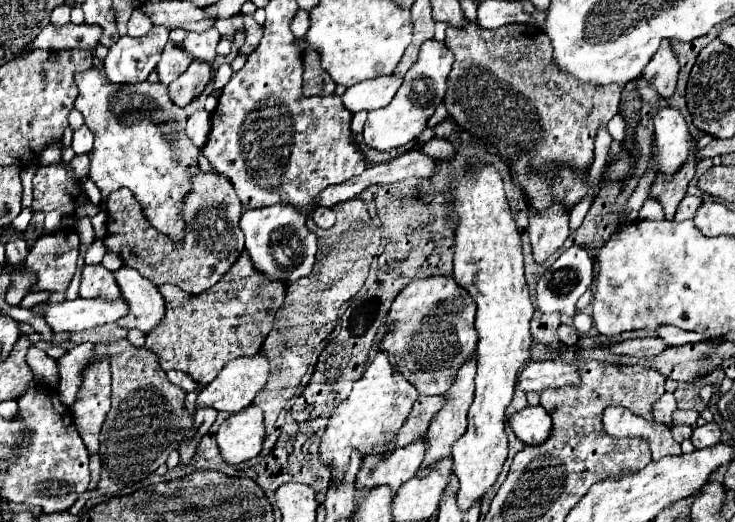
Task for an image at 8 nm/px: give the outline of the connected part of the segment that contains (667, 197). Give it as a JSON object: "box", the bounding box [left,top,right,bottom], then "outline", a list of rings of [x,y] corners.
{"box":[650,156,696,220],"outline":[[[688,156],[688,160],[684,162],[684,168],[680,168],[680,172],[672,176],[672,180],[664,180],[664,176],[656,176],[650,194],[664,206],[666,218],[670,220],[674,218],[674,212],[680,200],[686,196],[688,182],[694,178],[694,170],[696,170],[696,158]]]}

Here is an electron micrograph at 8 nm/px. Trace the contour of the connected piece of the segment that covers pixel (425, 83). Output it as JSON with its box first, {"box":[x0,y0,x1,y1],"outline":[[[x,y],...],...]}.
{"box":[362,40,454,152],"outline":[[[436,40],[424,42],[420,48],[420,54],[418,54],[418,62],[406,72],[404,84],[400,86],[400,90],[396,92],[392,102],[386,108],[380,108],[380,110],[374,110],[368,114],[364,132],[362,132],[364,142],[378,152],[388,152],[388,150],[400,148],[400,146],[416,140],[424,132],[426,122],[434,114],[436,106],[444,100],[452,62],[454,62],[452,50],[448,50],[442,42],[436,42]]]}

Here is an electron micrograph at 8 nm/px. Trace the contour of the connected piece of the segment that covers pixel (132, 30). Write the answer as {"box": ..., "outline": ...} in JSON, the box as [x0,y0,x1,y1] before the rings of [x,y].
{"box":[128,8,152,36],"outline":[[[136,8],[128,22],[128,36],[144,36],[152,26],[152,20],[142,12],[142,8]]]}

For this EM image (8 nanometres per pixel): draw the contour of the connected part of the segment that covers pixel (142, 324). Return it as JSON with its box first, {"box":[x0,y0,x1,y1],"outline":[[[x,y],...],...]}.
{"box":[114,266,164,334],"outline":[[[122,266],[114,272],[114,278],[122,290],[122,298],[128,304],[128,314],[118,320],[122,328],[138,328],[144,334],[160,324],[164,318],[164,300],[158,288],[136,270]]]}

